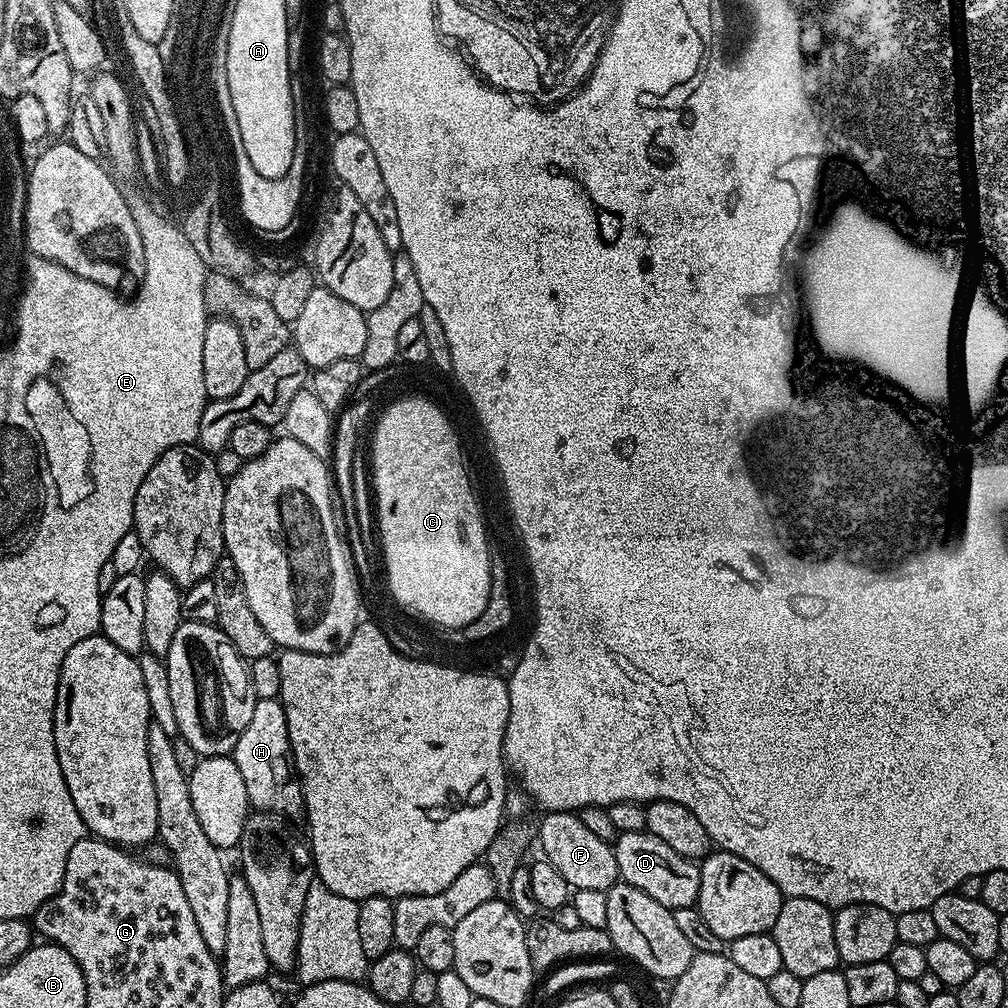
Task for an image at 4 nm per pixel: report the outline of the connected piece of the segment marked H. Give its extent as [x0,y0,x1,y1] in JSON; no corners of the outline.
[230,699,305,822]

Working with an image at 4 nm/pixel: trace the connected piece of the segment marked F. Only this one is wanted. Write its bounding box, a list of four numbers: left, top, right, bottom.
[540,812,620,892]

